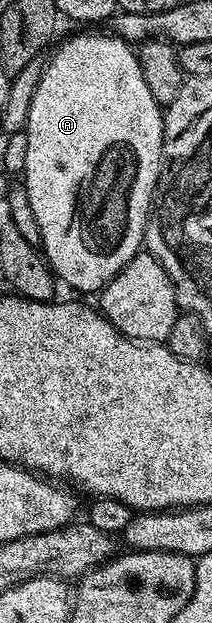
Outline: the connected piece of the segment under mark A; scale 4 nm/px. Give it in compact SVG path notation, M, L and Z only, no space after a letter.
M113 33L107 34L74 34L42 67L42 75L40 76L40 84L36 84L36 96L32 96L32 108L28 112L28 120L26 121L25 134L28 136L28 160L26 161L26 169L24 171L24 185L28 192L28 200L32 204L32 212L36 212L36 224L40 224L40 236L42 237L41 253L50 264L54 277L59 283L67 282L74 290L83 290L91 296L97 295L103 288L107 286L120 272L120 268L124 268L124 264L128 264L128 260L132 260L132 256L136 256L143 249L144 239L146 237L146 220L150 216L150 203L154 200L154 187L158 185L158 175L162 172L162 120L164 117L163 107L158 105L158 101L152 96L152 92L148 92L148 83L144 80L144 72L140 72L140 64L138 63L138 55L135 47L131 43L124 41L123 38L115 36Z

